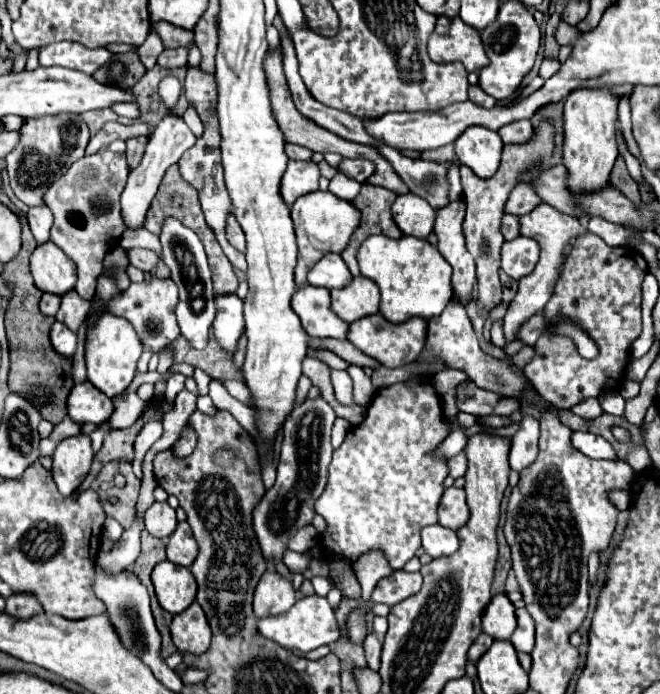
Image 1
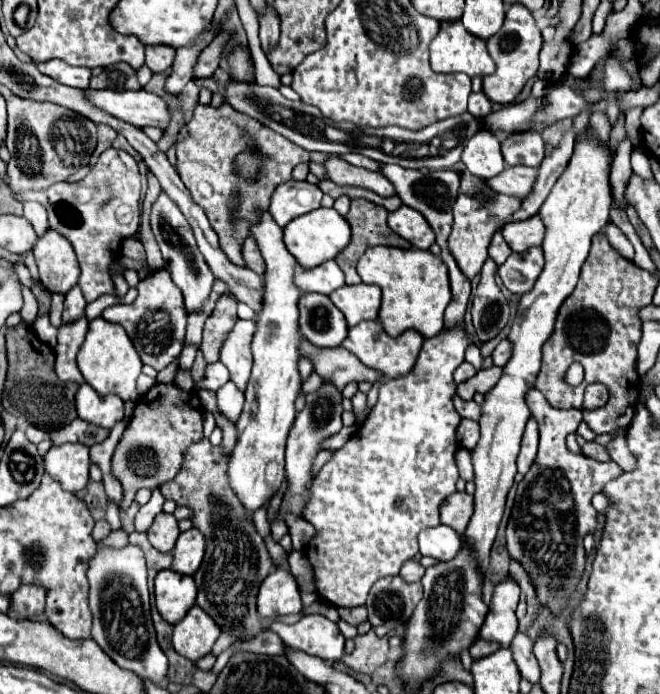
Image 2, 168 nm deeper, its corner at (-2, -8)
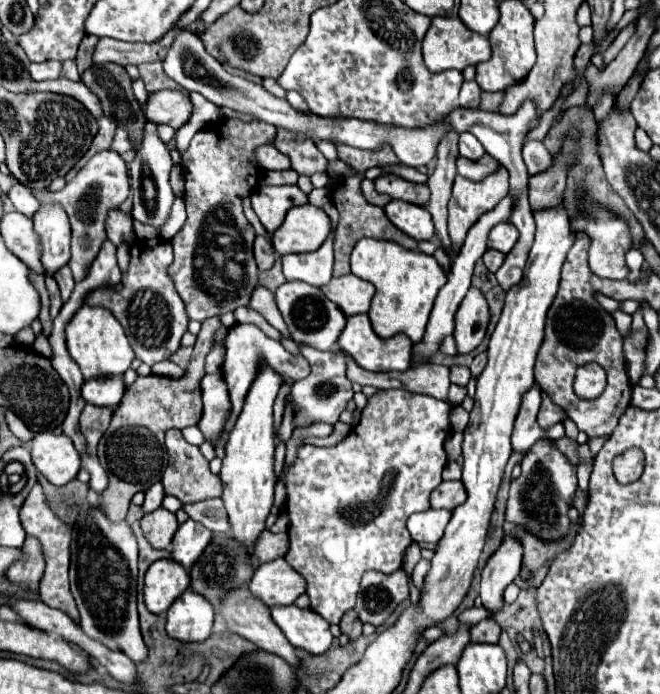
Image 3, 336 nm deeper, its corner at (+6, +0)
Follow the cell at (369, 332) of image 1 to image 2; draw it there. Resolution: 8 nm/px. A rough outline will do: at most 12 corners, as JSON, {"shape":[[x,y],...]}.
{"shape":[[379,322],[349,330],[343,346],[387,378],[409,374],[423,338],[391,338]]}

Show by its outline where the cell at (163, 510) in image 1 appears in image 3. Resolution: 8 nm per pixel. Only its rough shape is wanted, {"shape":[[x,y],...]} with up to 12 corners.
{"shape":[[157,508],[141,518],[147,542],[157,550],[169,546],[179,522]]}

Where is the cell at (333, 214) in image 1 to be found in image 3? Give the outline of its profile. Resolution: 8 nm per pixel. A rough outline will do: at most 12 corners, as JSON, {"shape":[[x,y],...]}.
{"shape":[[313,204],[295,206],[273,232],[279,254],[317,250],[331,220]]}

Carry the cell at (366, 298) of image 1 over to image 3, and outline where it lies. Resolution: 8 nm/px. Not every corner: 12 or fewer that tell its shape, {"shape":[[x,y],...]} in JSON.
{"shape":[[347,274],[321,292],[345,316],[363,314],[375,288]]}

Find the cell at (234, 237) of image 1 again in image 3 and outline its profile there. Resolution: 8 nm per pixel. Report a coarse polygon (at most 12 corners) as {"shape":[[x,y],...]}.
{"shape":[[263,236],[253,242],[259,270],[269,270],[275,252]]}

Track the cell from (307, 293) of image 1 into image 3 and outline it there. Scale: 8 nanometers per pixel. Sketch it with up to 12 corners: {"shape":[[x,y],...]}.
{"shape":[[285,282],[275,300],[293,340],[331,350],[345,314],[317,286]]}

